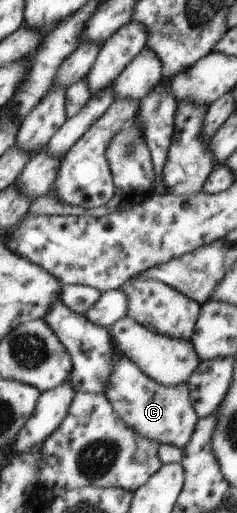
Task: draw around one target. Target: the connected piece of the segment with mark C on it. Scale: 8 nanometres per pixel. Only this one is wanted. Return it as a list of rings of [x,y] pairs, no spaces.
[[[116,347],[114,352],[116,352],[114,364],[112,364],[112,372],[110,372],[104,395],[116,412],[116,416],[128,428],[136,430],[138,434],[158,444],[176,446],[178,449],[184,448],[190,442],[200,418],[192,406],[187,382],[182,382],[178,386],[162,386],[152,378],[148,378],[128,356],[120,354]]]

